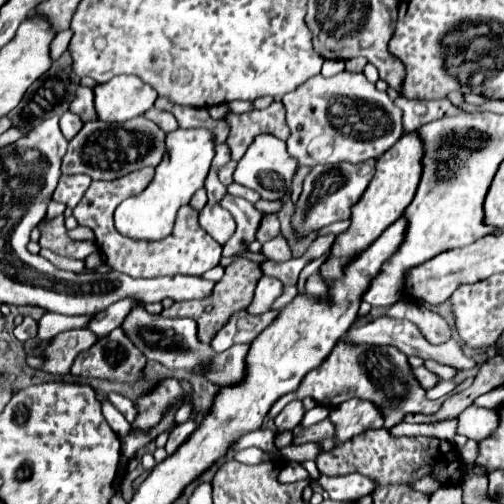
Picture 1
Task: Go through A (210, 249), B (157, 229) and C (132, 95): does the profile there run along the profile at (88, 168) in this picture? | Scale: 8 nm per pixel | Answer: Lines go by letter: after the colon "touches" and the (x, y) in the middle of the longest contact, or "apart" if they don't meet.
A: touches (124, 176)
B: touches (165, 151)
C: touches (119, 121)

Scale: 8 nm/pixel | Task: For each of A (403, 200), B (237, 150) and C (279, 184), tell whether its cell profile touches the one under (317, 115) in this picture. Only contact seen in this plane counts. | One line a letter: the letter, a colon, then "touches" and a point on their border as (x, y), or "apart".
A: touches (391, 146)
B: touches (285, 119)
C: touches (291, 154)

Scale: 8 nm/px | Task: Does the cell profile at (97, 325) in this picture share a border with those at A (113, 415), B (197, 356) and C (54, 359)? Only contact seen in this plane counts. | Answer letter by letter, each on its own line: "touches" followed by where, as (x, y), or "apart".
A: apart
B: touches (129, 314)
C: touches (93, 331)

